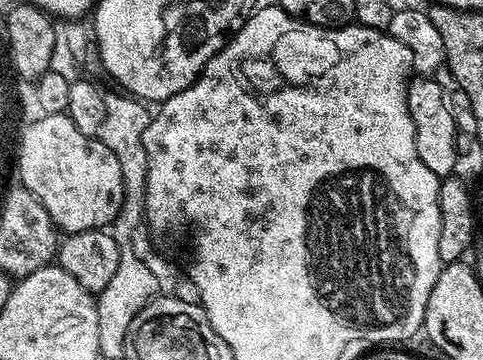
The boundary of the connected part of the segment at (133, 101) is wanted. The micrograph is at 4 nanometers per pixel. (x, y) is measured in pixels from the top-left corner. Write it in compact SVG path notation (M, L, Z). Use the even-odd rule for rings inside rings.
M126 92L107 93L103 99L103 118L98 139L117 155L117 163L121 163L123 176L123 201L113 220L115 242L127 247L131 241L131 225L135 225L145 213L145 194L147 192L147 156L145 155L145 131L153 116L152 110L138 97Z

